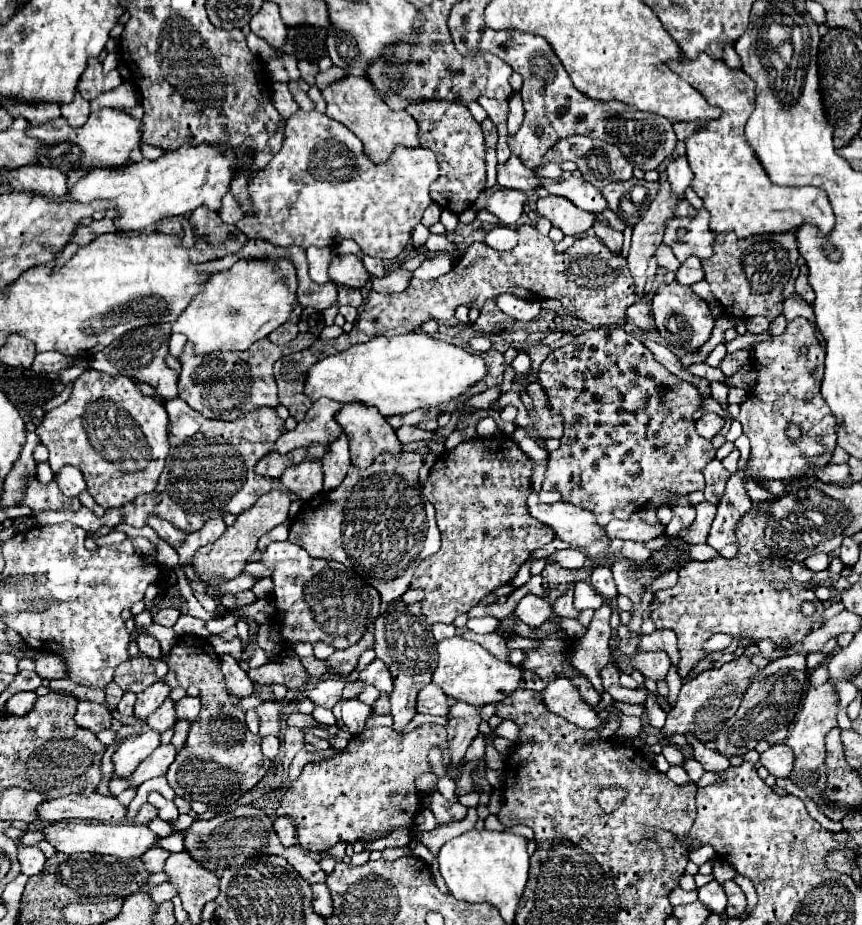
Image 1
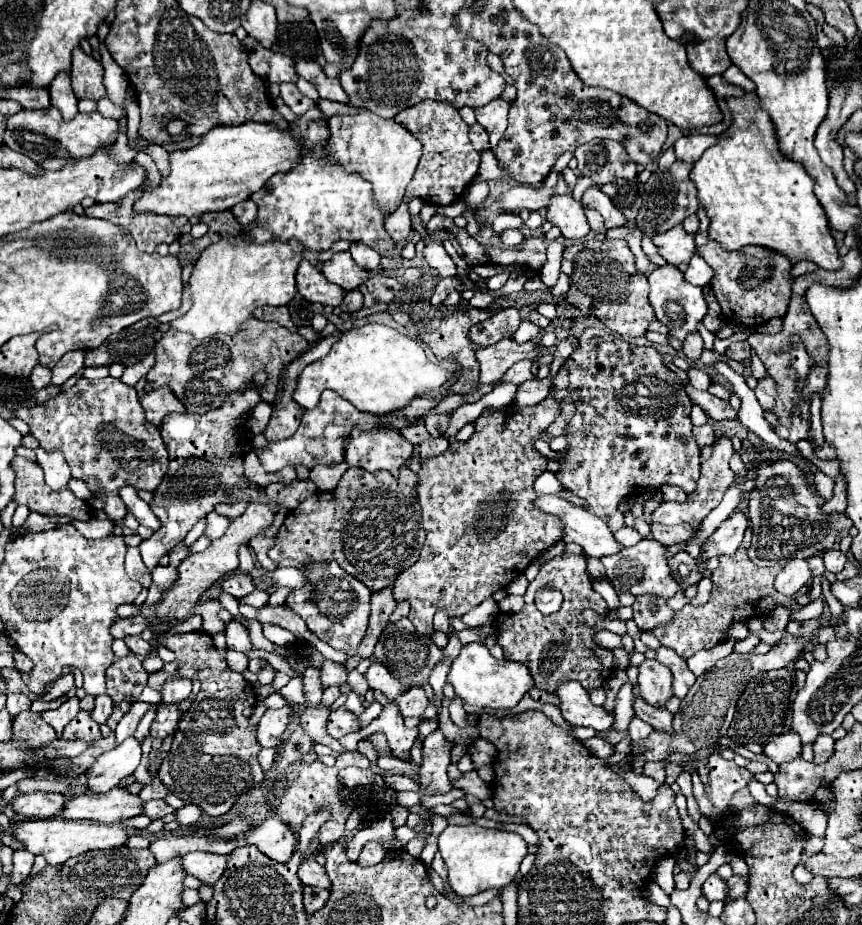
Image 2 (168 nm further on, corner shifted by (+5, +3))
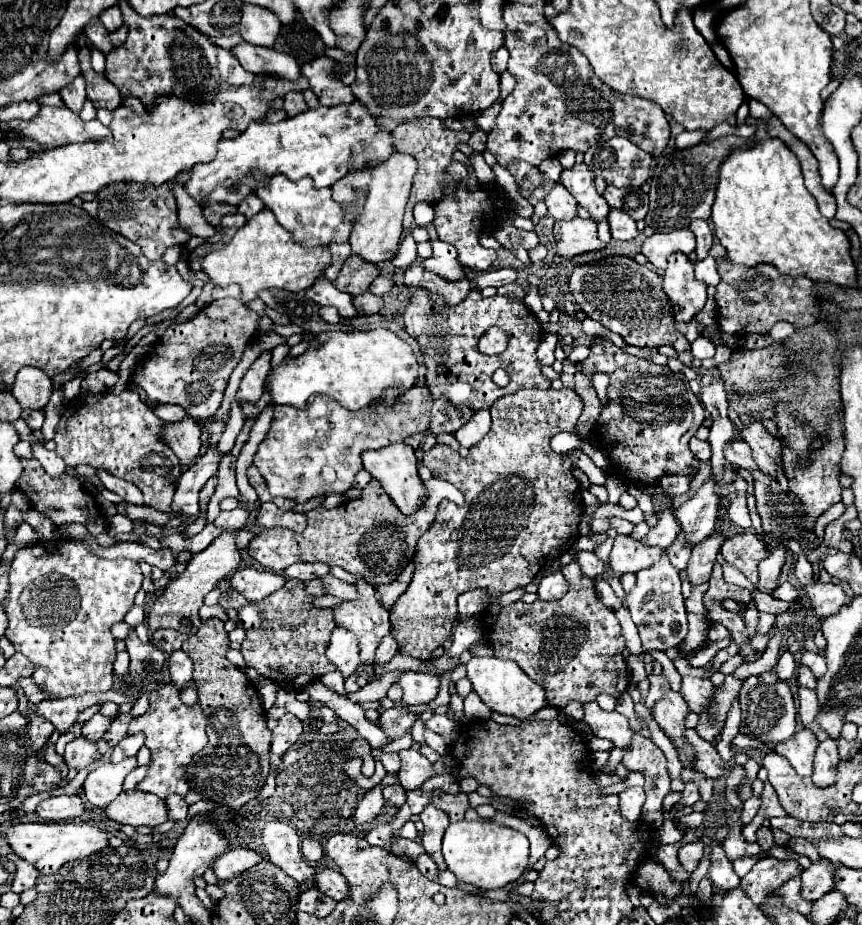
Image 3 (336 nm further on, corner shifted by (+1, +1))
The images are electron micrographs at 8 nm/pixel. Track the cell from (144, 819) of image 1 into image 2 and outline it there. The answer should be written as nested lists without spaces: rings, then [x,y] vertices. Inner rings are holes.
[[[150,800],[150,802],[144,804],[144,814],[146,814],[148,818],[152,818],[152,820],[164,818],[166,814],[172,814],[172,812],[174,812],[174,808],[170,808],[170,806],[166,804],[166,800]]]

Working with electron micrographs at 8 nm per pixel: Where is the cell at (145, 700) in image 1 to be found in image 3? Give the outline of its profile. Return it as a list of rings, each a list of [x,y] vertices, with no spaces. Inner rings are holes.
[[[132,734],[132,736],[124,736],[116,746],[114,746],[114,752],[112,752],[112,762],[120,762],[122,758],[126,756],[134,756],[140,746],[144,744],[144,734]]]

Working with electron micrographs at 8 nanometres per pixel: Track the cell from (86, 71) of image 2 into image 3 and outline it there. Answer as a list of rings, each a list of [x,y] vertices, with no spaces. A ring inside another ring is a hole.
[[[80,48],[78,58],[80,58],[82,76],[86,78],[88,100],[96,108],[106,108],[106,110],[118,108],[120,102],[122,102],[120,92],[118,92],[118,88],[114,84],[108,82],[108,78],[104,74],[98,74],[98,72],[92,70],[92,66],[90,66],[90,48]]]

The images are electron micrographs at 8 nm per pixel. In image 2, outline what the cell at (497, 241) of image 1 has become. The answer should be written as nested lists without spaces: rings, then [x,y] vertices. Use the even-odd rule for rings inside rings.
[[[504,230],[500,234],[500,242],[506,246],[506,248],[516,248],[520,242],[524,240],[524,234],[520,230]]]

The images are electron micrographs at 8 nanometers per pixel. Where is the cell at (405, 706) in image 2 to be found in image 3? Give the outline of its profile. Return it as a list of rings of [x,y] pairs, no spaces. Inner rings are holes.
[[[388,708],[380,714],[380,722],[386,736],[394,740],[416,722],[416,712],[412,712],[410,708]]]

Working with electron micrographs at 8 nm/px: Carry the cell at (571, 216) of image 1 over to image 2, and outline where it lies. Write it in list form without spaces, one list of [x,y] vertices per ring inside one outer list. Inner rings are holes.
[[[568,192],[566,196],[556,194],[552,198],[552,204],[546,210],[546,220],[558,226],[562,230],[562,236],[570,240],[580,240],[590,232],[584,208],[572,198],[572,192]]]

